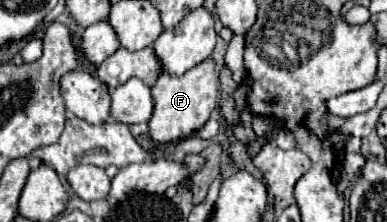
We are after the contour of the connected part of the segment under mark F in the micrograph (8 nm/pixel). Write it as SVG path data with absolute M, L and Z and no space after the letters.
M209 57L203 63L189 69L187 73L183 73L181 77L161 73L157 83L151 87L151 93L153 93L153 101L155 101L153 117L149 119L151 139L159 145L165 145L169 141L189 137L209 121L213 109L217 107L219 73L215 69L215 61Z

